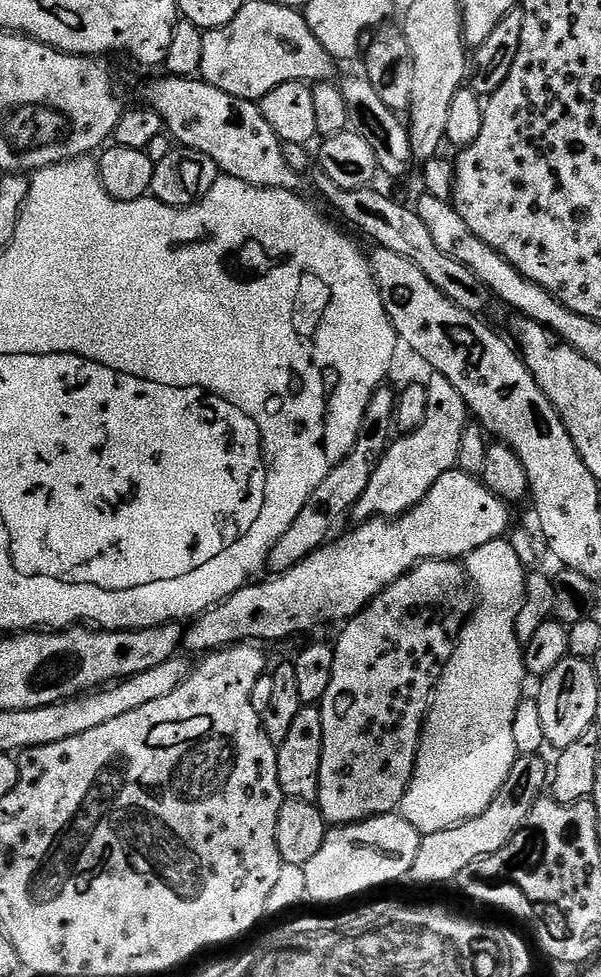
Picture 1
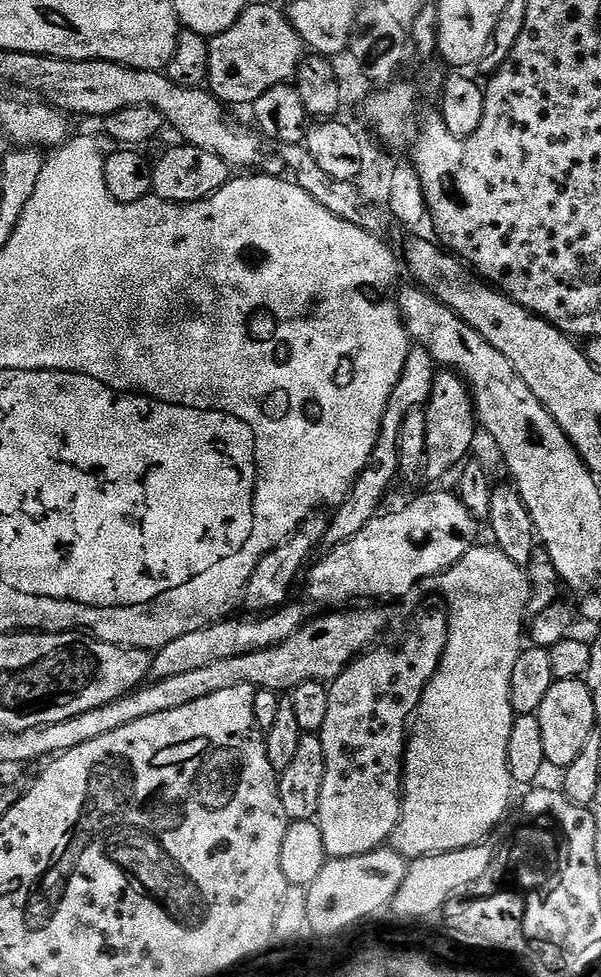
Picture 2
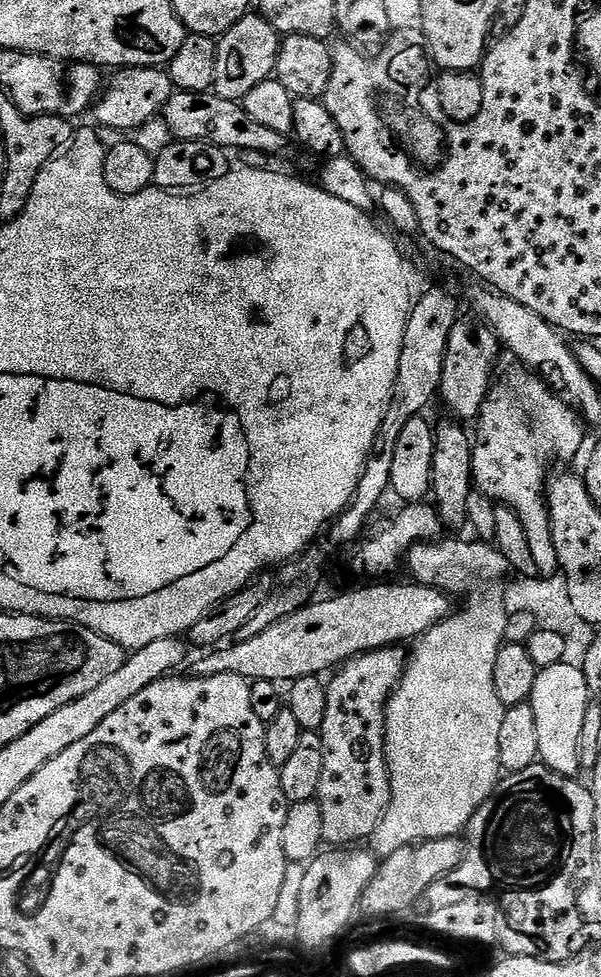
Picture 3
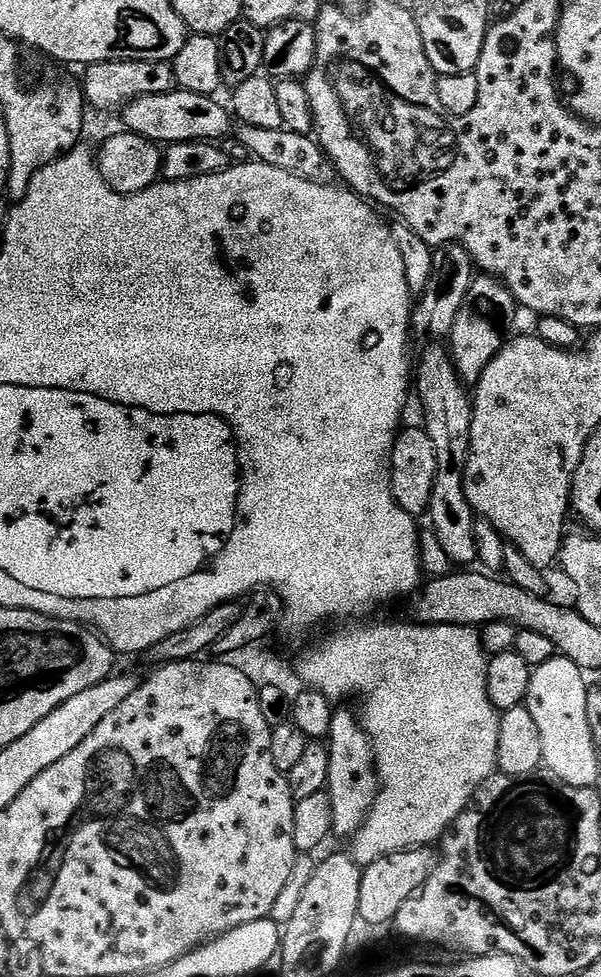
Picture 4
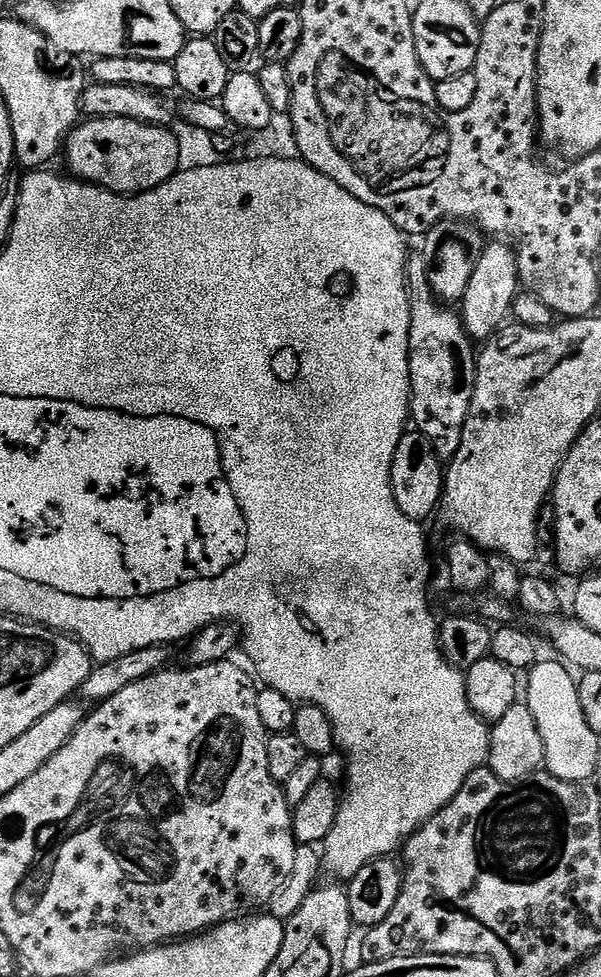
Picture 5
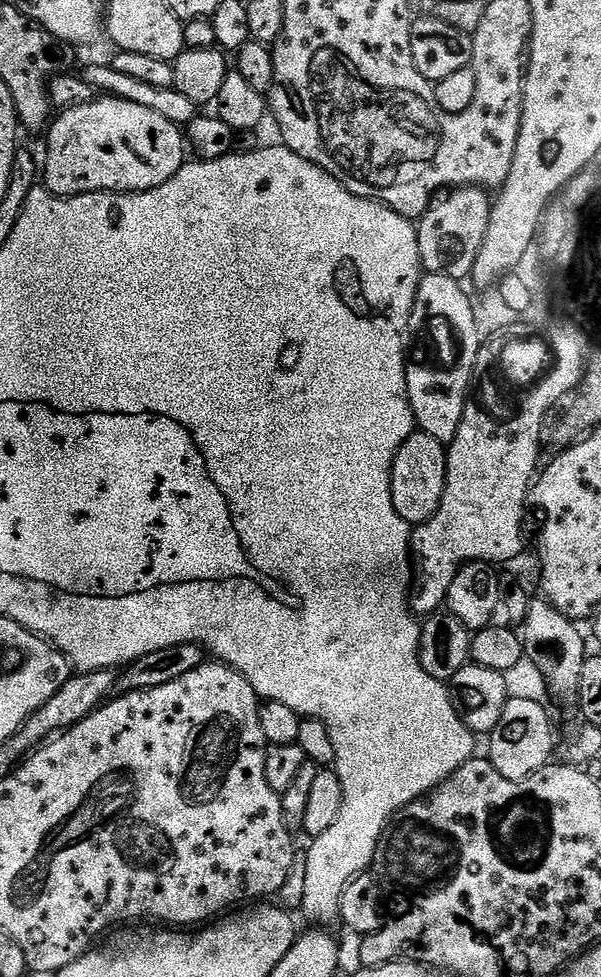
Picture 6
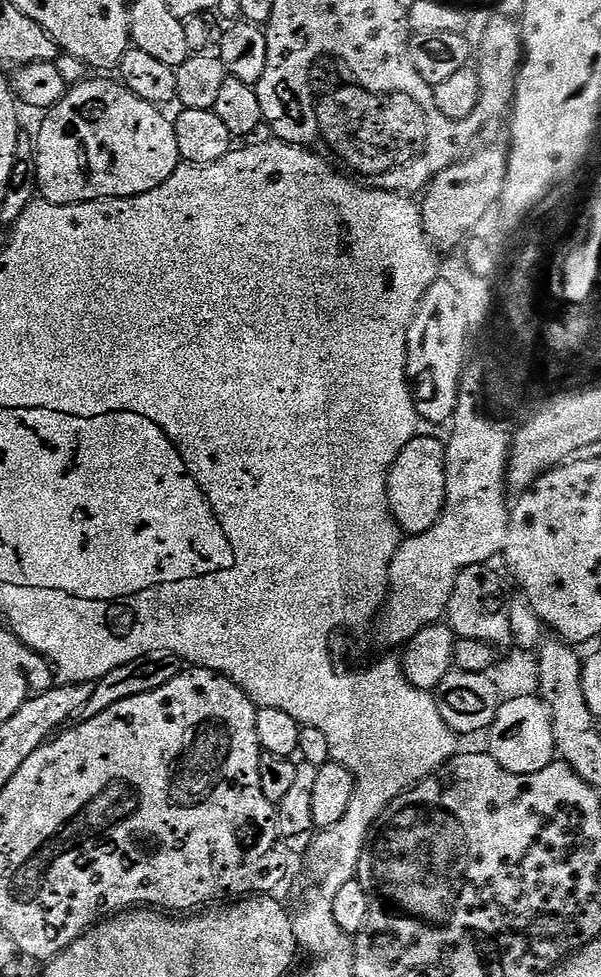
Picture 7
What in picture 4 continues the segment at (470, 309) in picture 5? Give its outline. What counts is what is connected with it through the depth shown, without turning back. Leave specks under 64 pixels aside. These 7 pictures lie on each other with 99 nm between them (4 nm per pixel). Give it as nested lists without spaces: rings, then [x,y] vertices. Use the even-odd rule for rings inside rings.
[[[480,274],[473,279],[466,294],[466,302],[462,310],[458,310],[458,318],[454,318],[454,326],[450,333],[452,361],[465,385],[475,386],[482,378],[486,366],[494,362],[494,354],[498,354],[498,350],[502,350],[506,343],[503,328],[515,312],[518,312],[517,302],[499,278]]]

